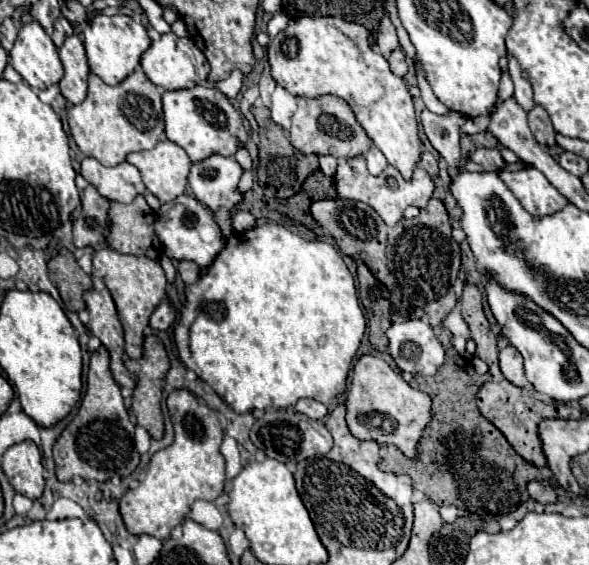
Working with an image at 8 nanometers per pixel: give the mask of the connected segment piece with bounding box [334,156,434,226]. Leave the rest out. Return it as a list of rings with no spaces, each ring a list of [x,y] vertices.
[[[356,156],[352,160],[346,160],[346,162],[340,162],[338,166],[338,172],[334,176],[334,184],[336,184],[336,190],[338,190],[338,196],[342,198],[348,198],[348,200],[360,200],[368,206],[372,206],[380,216],[382,220],[388,224],[388,226],[394,226],[398,224],[398,220],[402,218],[404,210],[408,206],[416,206],[416,208],[424,208],[428,204],[428,200],[432,198],[432,192],[434,192],[434,180],[432,176],[424,170],[424,168],[416,168],[412,178],[410,180],[404,180],[402,174],[394,168],[394,166],[388,166],[380,176],[372,176],[368,170],[366,170],[366,162],[364,162],[364,156]]]

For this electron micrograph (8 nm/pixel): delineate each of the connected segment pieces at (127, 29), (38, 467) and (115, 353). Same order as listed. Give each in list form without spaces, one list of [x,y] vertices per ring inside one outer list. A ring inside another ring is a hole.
[[[96,14],[82,30],[82,34],[84,34],[84,48],[86,48],[90,70],[110,86],[124,80],[140,64],[140,56],[150,46],[146,28],[124,14],[114,14],[114,16]]]
[[[26,440],[10,446],[2,456],[2,470],[18,494],[36,500],[44,490],[44,466],[40,450],[34,442]]]
[[[88,290],[84,294],[84,302],[86,302],[86,310],[90,314],[86,328],[92,336],[98,336],[100,342],[110,352],[110,370],[112,370],[114,382],[118,386],[134,388],[136,376],[132,372],[128,372],[124,362],[122,362],[126,342],[124,342],[122,324],[120,324],[120,318],[116,314],[116,306],[114,306],[110,292],[108,290],[102,290],[102,292]]]

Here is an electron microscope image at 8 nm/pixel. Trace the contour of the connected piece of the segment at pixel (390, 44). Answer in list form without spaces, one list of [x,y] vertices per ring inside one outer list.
[[[382,20],[380,22],[380,28],[378,28],[378,40],[376,40],[378,48],[382,54],[386,52],[392,52],[396,50],[400,44],[398,44],[398,36],[396,36],[396,30],[392,26],[390,20]]]

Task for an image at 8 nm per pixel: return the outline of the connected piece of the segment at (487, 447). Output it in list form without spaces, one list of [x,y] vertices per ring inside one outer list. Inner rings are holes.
[[[446,328],[438,334],[438,340],[446,348],[446,362],[442,368],[434,376],[414,376],[410,382],[432,398],[432,418],[418,442],[416,458],[410,460],[398,448],[386,446],[378,466],[382,472],[408,474],[414,488],[424,492],[426,498],[438,506],[454,504],[456,508],[478,516],[506,514],[528,500],[526,484],[530,480],[546,482],[552,472],[528,464],[514,452],[504,434],[478,414],[476,392],[490,376],[476,374],[472,364],[452,348],[450,336],[450,330]]]

